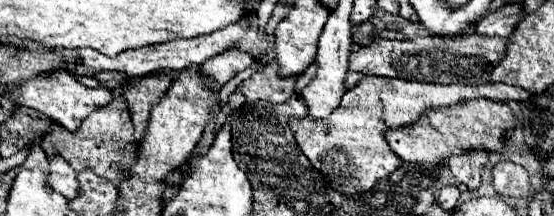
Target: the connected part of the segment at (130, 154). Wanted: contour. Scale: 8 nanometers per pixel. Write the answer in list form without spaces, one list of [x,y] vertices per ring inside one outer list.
[[[115,87],[113,93],[115,97],[107,105],[95,109],[75,133],[63,129],[63,125],[51,123],[49,133],[39,143],[41,149],[47,155],[51,153],[61,155],[75,171],[89,167],[97,175],[109,179],[111,183],[119,183],[123,179],[123,173],[127,173],[127,169],[131,169],[135,161],[137,143],[135,143],[135,127],[131,125],[131,111],[127,109],[127,99],[123,95],[123,89]]]

